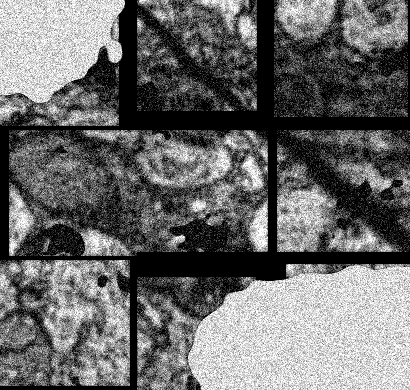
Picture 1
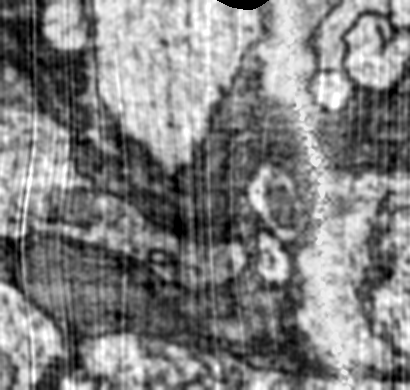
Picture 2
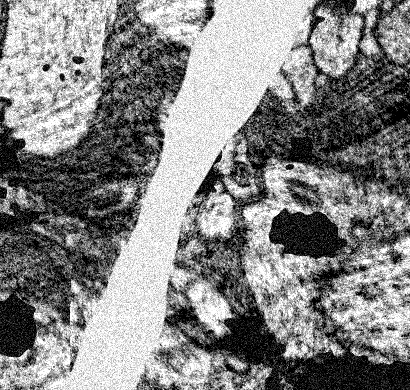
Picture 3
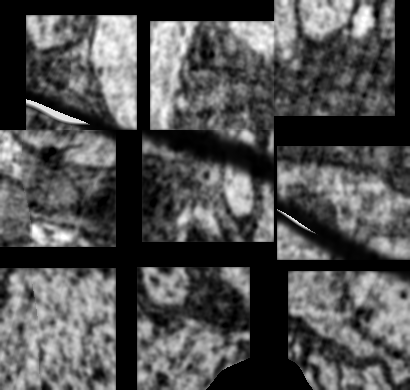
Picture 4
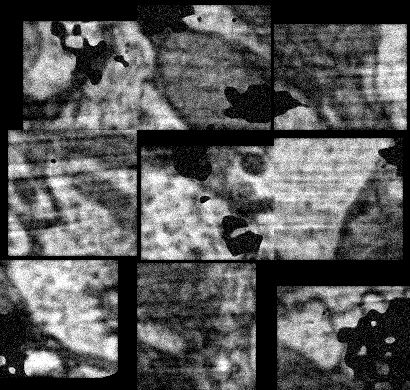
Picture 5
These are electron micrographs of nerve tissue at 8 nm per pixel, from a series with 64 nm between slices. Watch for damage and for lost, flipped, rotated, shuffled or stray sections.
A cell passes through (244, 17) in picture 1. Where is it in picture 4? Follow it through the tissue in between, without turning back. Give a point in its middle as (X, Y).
(281, 6)

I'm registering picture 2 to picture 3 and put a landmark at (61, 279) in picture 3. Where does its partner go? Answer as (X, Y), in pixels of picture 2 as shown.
(182, 322)

